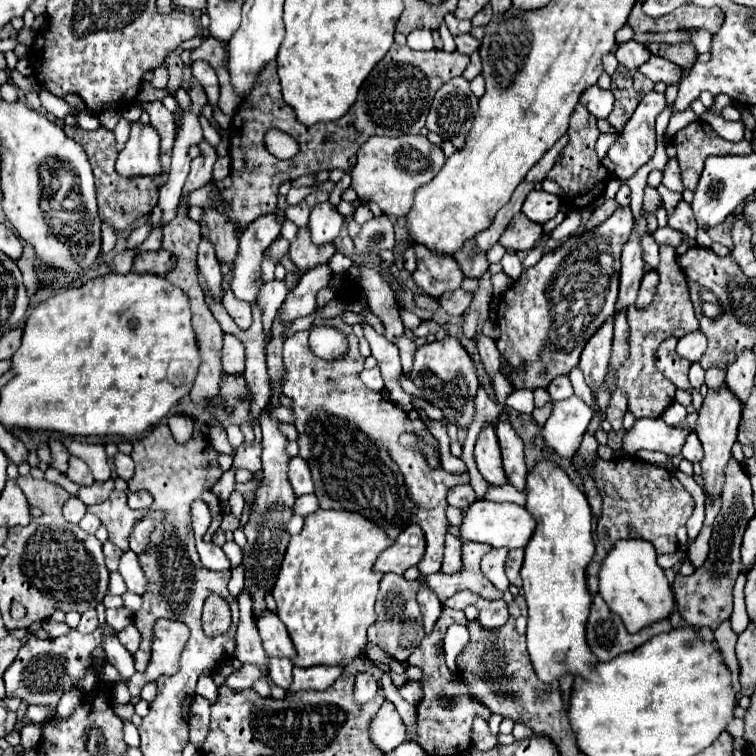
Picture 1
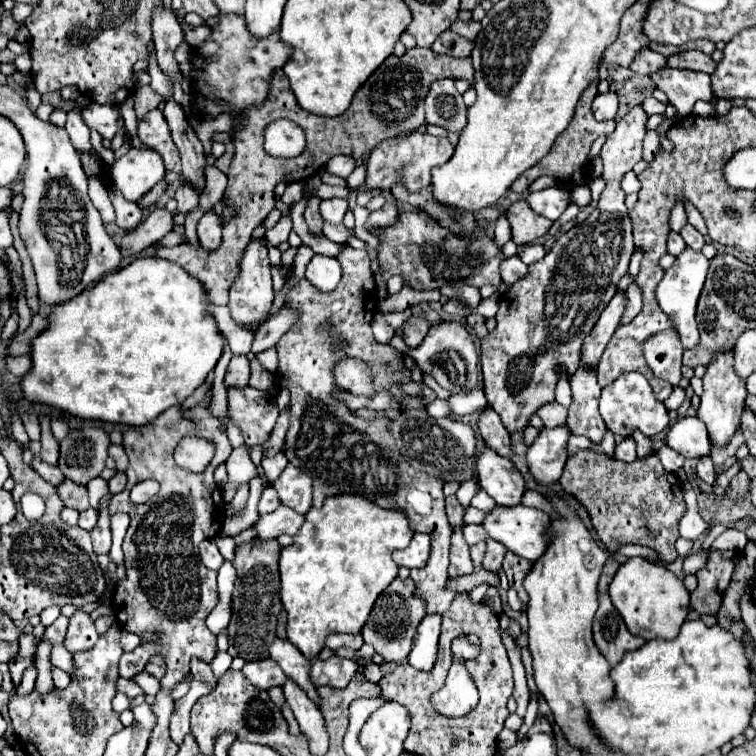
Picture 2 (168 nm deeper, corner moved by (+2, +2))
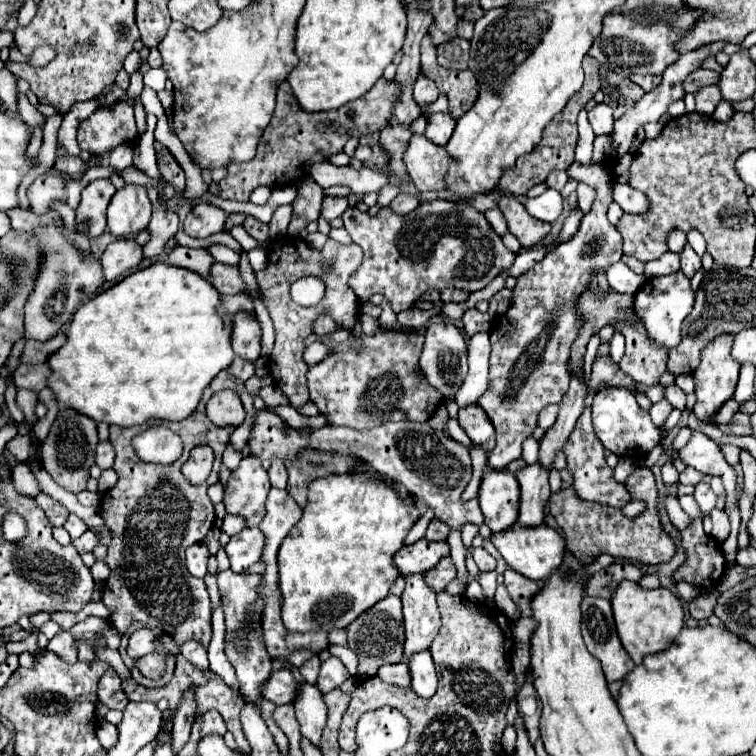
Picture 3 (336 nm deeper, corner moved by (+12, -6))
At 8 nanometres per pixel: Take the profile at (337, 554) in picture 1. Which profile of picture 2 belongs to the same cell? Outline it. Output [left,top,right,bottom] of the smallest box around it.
[280,496,412,660]

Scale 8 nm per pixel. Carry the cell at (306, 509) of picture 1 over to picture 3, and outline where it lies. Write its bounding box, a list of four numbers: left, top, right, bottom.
[226,528,264,572]

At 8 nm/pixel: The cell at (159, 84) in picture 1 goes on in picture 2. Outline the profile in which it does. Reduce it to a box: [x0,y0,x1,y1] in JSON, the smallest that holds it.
[134,84,162,120]

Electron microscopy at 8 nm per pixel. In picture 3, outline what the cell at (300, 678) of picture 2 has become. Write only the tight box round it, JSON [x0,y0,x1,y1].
[294,684,326,748]

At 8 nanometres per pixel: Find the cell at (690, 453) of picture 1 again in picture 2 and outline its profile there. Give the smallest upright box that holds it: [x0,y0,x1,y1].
[696,456,714,484]

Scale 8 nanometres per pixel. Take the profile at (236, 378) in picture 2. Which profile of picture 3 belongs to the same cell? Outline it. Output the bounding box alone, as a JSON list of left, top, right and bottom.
[206,390,244,428]

